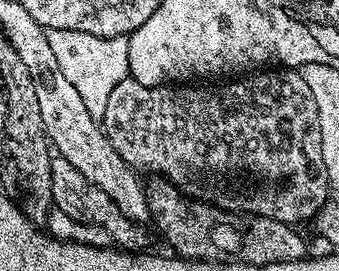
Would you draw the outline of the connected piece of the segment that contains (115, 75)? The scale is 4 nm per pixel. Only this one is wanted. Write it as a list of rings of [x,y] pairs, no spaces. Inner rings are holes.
[[[47,29],[50,50],[60,63],[62,74],[78,90],[79,97],[95,118],[106,114],[106,102],[110,102],[110,90],[118,82],[129,79],[128,36],[94,36],[78,30]]]

